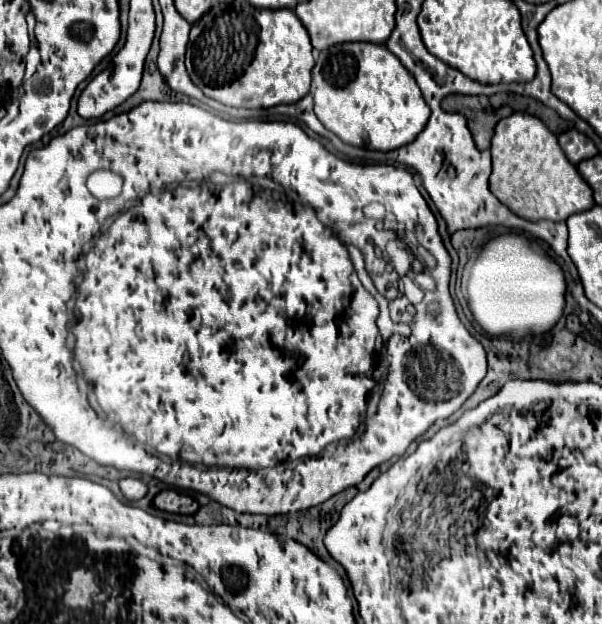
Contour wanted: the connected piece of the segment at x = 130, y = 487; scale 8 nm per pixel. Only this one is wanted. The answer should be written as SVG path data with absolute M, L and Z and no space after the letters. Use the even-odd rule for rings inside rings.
M123 478L119 480L119 486L121 486L121 492L129 498L129 500L141 500L145 494L147 494L147 484L139 478Z

